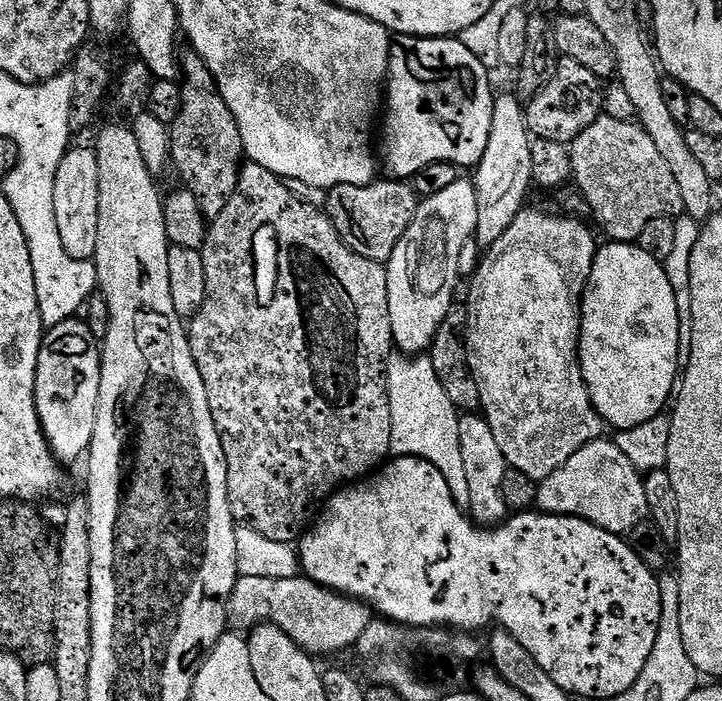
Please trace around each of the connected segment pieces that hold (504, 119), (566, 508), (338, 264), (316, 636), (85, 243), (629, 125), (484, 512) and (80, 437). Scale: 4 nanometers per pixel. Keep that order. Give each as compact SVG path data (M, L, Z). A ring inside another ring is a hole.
M511 95L496 96L490 142L486 142L486 154L482 154L474 169L474 183L478 194L478 226L474 239L484 250L498 242L498 238L502 238L506 230L510 230L510 222L514 222L516 215L525 207L524 199L528 196L528 188L533 187L530 174L530 146L533 137L524 120L525 105L519 95Z
M612 438L582 446L574 458L539 481L535 507L548 516L577 516L615 536L624 536L649 519L644 476Z
M248 162L241 167L235 194L230 202L226 202L226 210L211 221L208 236L204 239L202 255L206 266L206 298L200 313L191 317L187 334L194 362L202 374L202 382L206 382L206 398L222 441L228 467L228 497L232 517L273 542L291 545L309 527L318 509L333 492L367 477L389 459L392 447L387 371L394 355L394 341L388 305L387 267L379 260L354 254L354 250L342 242L338 230L334 230L327 211L320 209L319 212L314 205L307 204L288 188L291 187L266 170L266 166Z
M303 574L290 578L240 576L228 599L228 614L235 627L237 624L244 628L240 630L251 630L257 624L269 621L277 624L299 648L313 658L332 656L335 652L351 649L374 618L372 609L364 601L324 588Z
M91 147L75 148L64 153L58 166L54 179L54 215L66 254L70 254L70 258L92 260L98 246L98 158Z
M601 114L569 145L573 183L577 184L585 202L593 211L599 226L613 243L635 243L650 220L656 217L675 219L684 213L685 202L679 193L678 182L667 161L655 148L655 143L639 123L614 119Z
M479 413L461 415L458 436L462 463L465 466L466 482L469 483L470 498L466 505L467 515L481 526L495 526L501 523L510 512L505 499L502 498L502 479L505 477L507 468L505 455L499 449L488 421Z
M80 318L47 329L36 367L36 405L44 437L52 455L60 462L76 460L87 453L94 438L94 418L98 414L98 390L102 386L102 355L98 336Z

